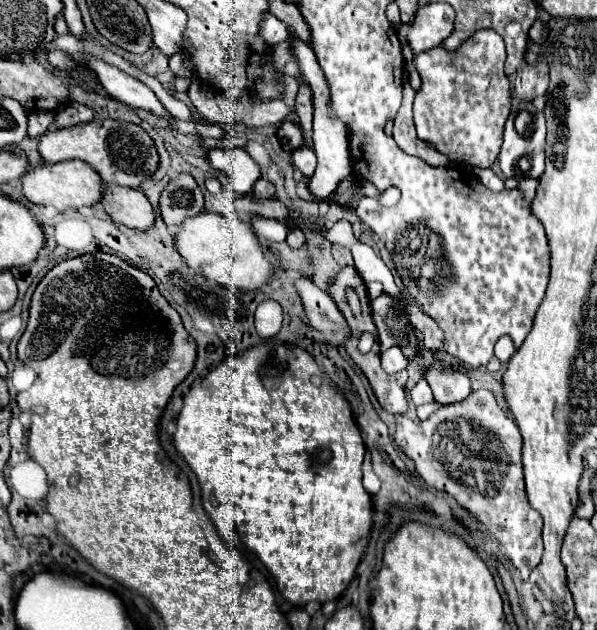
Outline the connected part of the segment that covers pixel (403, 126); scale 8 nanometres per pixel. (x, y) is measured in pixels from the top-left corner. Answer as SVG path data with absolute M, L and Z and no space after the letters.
M405 84L403 86L403 104L393 122L393 140L397 142L397 146L401 150L405 150L407 154L419 156L421 160L425 160L431 166L447 166L451 162L447 156L443 156L441 152L435 152L435 148L431 148L431 144L423 144L423 140L417 138L415 124L413 124L413 98L415 98L415 92L413 92L411 84Z

